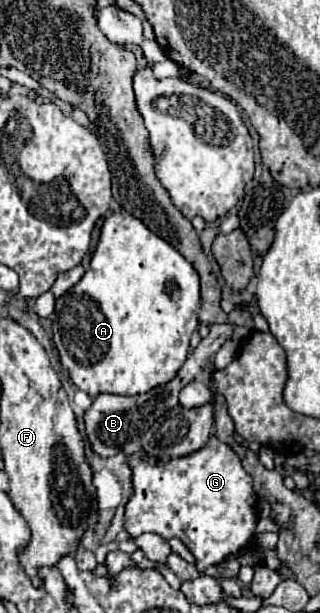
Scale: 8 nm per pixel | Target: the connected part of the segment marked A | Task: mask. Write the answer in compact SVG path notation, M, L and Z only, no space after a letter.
M116 211L104 219L100 243L84 277L56 301L54 315L58 327L54 327L54 343L74 385L90 397L100 393L140 395L168 383L184 365L190 337L198 327L198 307L200 279L190 261L182 259L170 243L154 235L140 219Z

